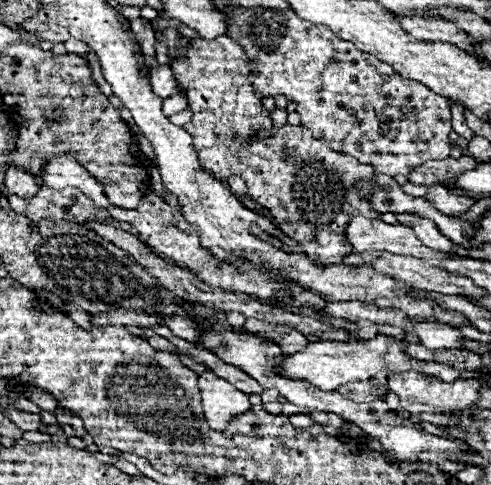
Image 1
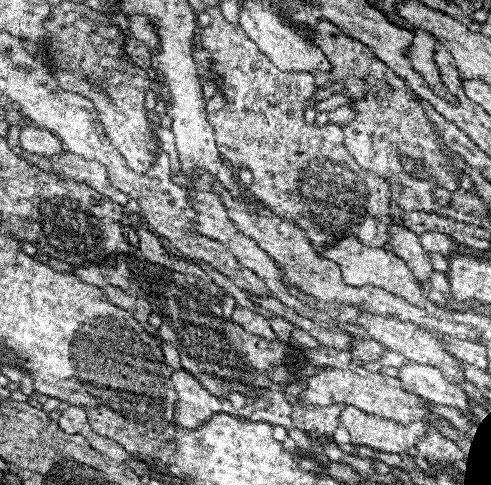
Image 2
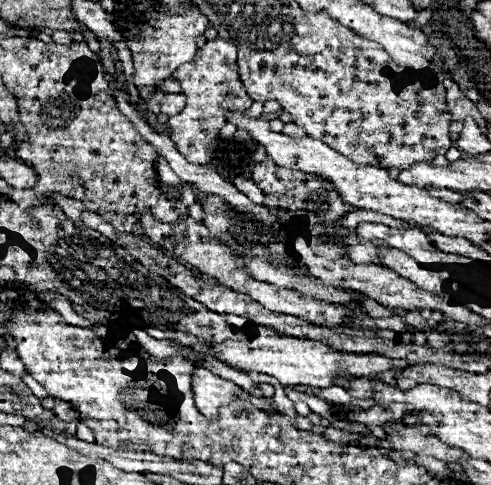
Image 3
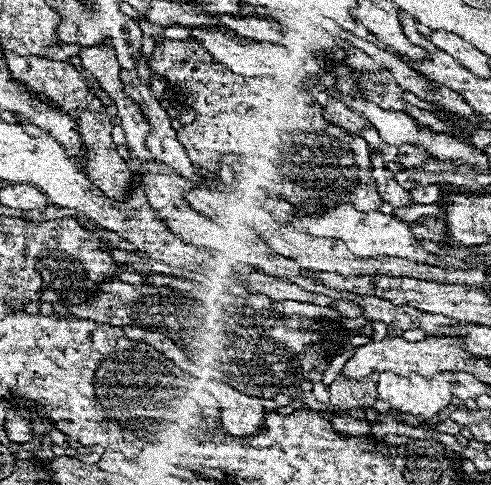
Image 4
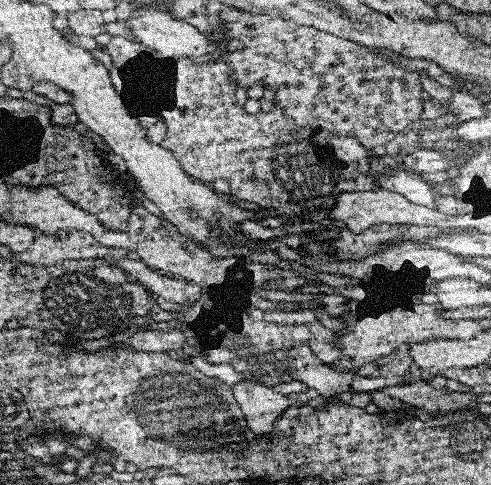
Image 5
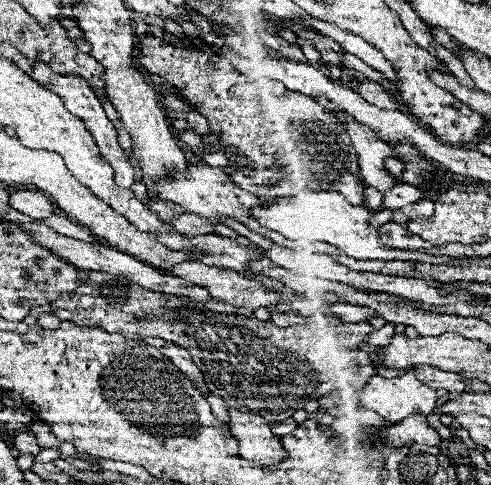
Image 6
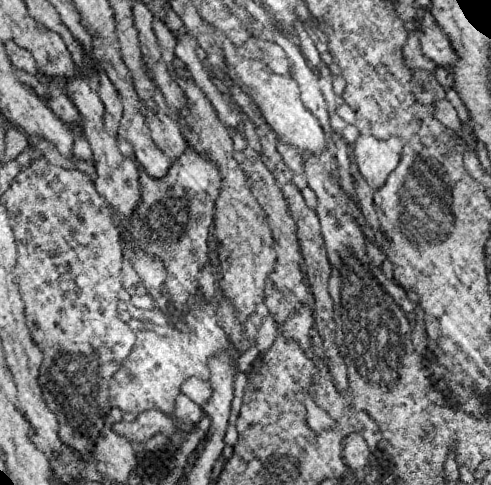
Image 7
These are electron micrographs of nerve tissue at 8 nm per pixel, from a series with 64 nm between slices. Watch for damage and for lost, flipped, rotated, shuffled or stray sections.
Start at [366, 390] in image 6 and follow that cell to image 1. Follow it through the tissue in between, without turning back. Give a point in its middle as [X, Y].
[412, 388]

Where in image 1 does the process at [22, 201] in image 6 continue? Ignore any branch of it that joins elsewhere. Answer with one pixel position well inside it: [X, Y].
[24, 184]

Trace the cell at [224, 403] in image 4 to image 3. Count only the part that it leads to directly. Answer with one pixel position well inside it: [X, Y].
[211, 392]

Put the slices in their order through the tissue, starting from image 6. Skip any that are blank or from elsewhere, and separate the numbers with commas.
6, 4, 2, 5, 1, 7, 3

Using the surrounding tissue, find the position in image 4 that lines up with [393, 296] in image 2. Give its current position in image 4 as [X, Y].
[404, 256]

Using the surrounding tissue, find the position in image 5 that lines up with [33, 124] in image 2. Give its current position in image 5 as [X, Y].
[3, 225]

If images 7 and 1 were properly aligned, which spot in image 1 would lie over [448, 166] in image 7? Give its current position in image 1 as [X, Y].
[162, 442]

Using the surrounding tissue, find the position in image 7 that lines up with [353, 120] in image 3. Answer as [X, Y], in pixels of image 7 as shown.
[83, 249]

